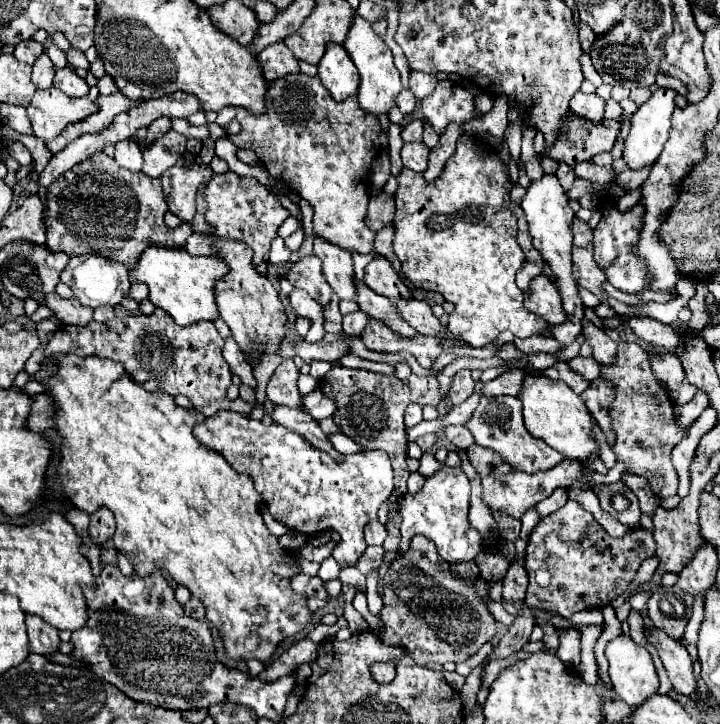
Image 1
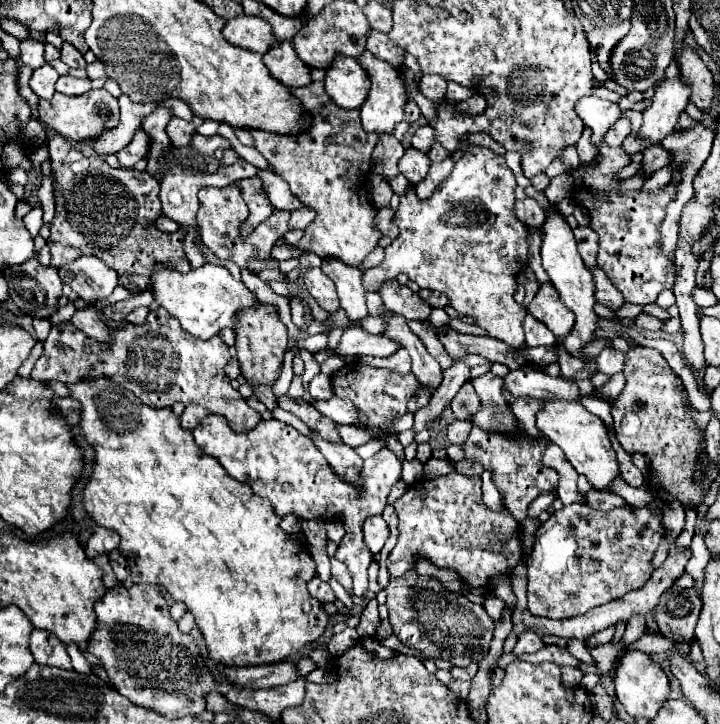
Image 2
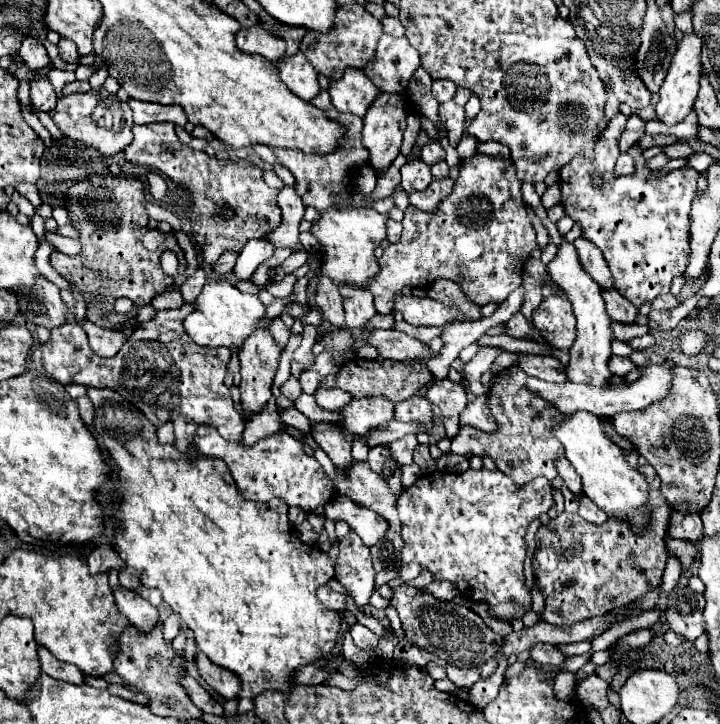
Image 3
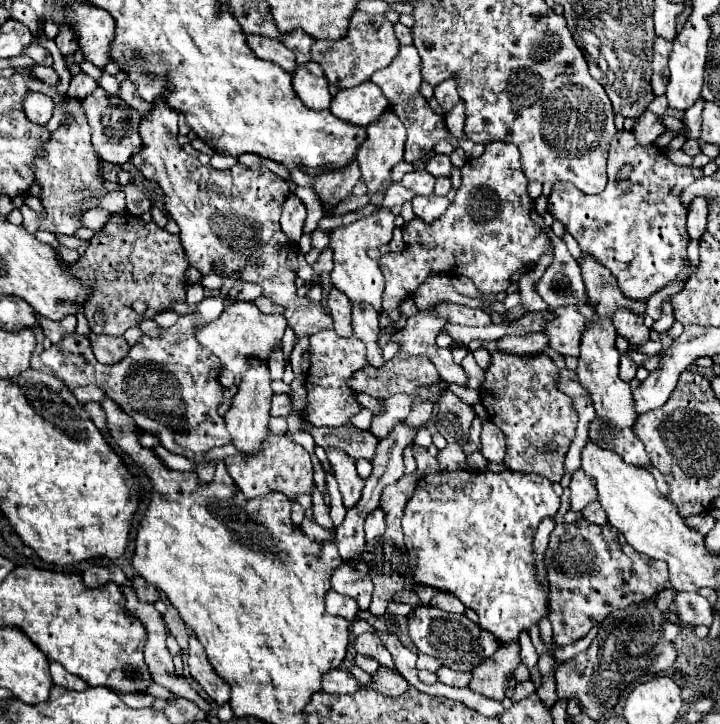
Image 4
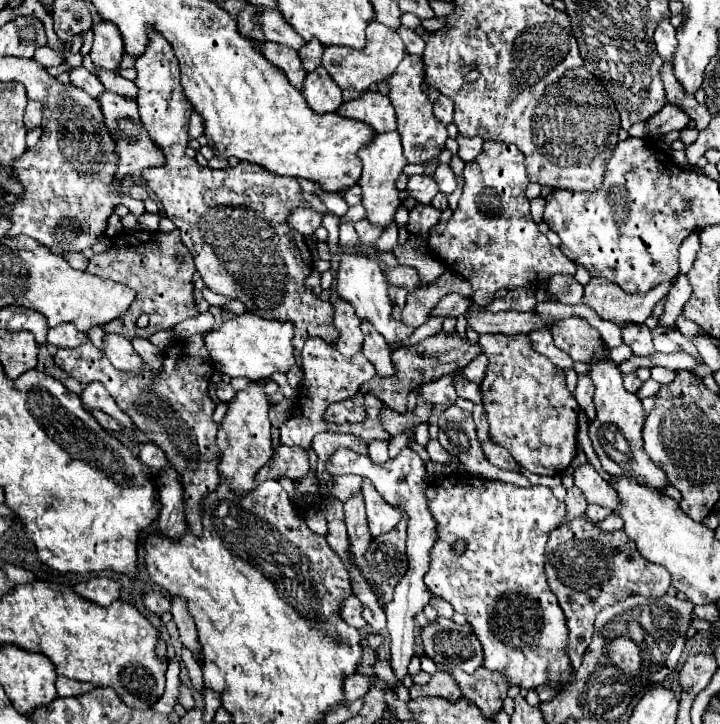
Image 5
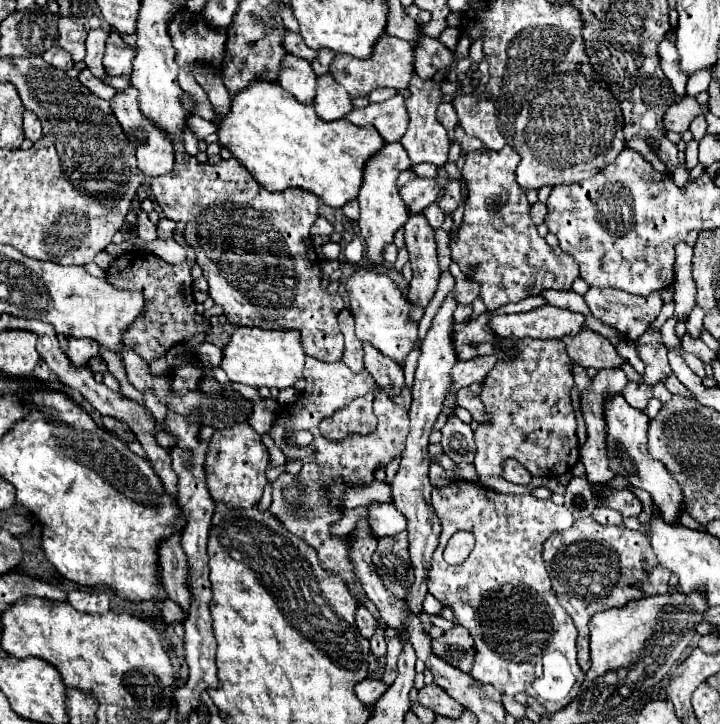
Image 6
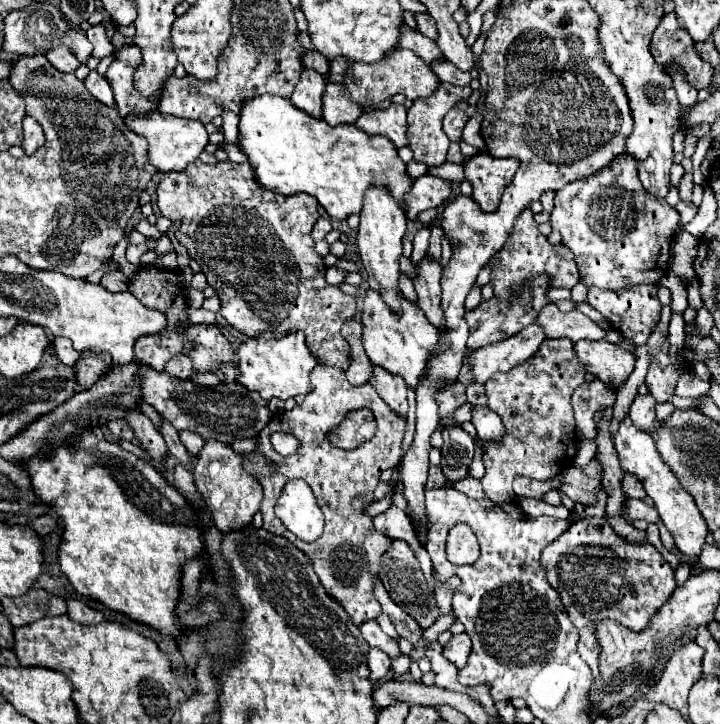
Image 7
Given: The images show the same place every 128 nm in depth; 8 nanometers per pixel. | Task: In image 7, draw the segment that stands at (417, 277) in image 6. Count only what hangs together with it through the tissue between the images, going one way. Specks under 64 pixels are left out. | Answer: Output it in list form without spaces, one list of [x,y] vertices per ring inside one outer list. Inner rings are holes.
[[[424,258],[418,264],[418,268],[420,268],[420,274],[414,280],[414,286],[416,286],[416,292],[418,292],[418,306],[424,310],[428,322],[432,326],[436,326],[438,334],[442,334],[446,330],[444,312],[440,308],[440,296],[442,296],[440,272],[442,272],[442,268],[428,258]]]

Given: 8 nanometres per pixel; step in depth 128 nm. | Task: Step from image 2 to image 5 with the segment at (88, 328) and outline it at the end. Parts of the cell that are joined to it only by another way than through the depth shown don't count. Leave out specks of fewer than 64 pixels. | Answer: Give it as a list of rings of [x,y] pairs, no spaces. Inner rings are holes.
[[[106,334],[104,344],[106,346],[102,352],[104,352],[104,356],[108,356],[108,360],[114,364],[114,368],[118,368],[122,372],[132,372],[132,374],[142,372],[142,358],[134,352],[128,338],[116,336],[116,334]]]

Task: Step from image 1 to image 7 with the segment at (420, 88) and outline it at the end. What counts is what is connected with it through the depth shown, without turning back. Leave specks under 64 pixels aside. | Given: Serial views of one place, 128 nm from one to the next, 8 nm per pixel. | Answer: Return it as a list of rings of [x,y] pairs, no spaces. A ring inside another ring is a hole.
[[[452,110],[444,118],[444,132],[452,142],[462,142],[462,128],[468,122],[468,114],[464,110]]]

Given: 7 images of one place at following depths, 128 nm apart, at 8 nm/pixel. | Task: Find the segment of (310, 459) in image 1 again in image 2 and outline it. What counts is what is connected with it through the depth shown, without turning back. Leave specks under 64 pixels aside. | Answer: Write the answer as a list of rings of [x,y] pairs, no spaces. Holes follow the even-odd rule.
[[[206,416],[192,430],[192,434],[196,444],[208,456],[214,456],[232,478],[250,484],[254,494],[266,496],[272,502],[278,516],[296,514],[300,520],[340,518],[346,528],[346,534],[338,544],[334,558],[348,566],[354,580],[354,596],[364,598],[368,590],[368,566],[374,560],[374,556],[362,540],[360,524],[364,522],[364,516],[382,514],[382,510],[386,508],[390,488],[400,480],[402,462],[396,458],[392,450],[382,448],[376,456],[364,460],[364,488],[356,488],[340,480],[332,472],[332,468],[328,468],[328,462],[312,444],[312,440],[304,438],[292,426],[278,420],[262,420],[252,432],[236,434],[232,432],[232,428],[228,428],[222,416]]]

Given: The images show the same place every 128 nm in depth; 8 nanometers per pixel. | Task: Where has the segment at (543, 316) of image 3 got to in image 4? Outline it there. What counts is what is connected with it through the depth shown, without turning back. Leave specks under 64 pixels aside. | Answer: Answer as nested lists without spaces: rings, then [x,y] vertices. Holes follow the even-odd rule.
[[[562,306],[554,312],[556,312],[556,318],[546,324],[546,336],[550,338],[550,346],[562,356],[576,356],[578,358],[578,354],[580,354],[580,350],[578,350],[580,348],[580,336],[586,328],[586,318],[574,306]]]

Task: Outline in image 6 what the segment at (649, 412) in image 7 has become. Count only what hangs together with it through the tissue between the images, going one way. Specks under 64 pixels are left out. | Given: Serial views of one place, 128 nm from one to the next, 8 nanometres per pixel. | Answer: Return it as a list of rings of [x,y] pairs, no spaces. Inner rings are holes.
[[[630,382],[630,384],[624,388],[622,396],[626,398],[626,402],[628,402],[632,408],[646,412],[646,406],[648,406],[648,402],[650,402],[650,398],[652,398],[652,388],[648,388],[646,384]]]

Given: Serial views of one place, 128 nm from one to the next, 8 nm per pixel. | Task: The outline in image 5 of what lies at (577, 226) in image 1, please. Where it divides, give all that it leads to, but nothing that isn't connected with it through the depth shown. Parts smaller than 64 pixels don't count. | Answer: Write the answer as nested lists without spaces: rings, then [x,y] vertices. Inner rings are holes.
[[[692,232],[680,246],[680,272],[682,274],[686,274],[688,268],[692,268],[692,260],[696,260],[698,250],[700,250],[700,236],[698,232]],[[592,278],[584,288],[582,302],[598,312],[602,320],[614,322],[620,328],[626,324],[644,324],[652,316],[656,302],[660,302],[672,284],[658,284],[644,296],[620,292],[620,286],[608,280]]]

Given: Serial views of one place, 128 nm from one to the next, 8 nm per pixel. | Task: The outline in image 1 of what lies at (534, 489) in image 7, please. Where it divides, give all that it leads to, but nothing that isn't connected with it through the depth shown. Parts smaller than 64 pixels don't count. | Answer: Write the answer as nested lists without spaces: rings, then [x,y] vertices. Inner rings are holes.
[[[462,370],[454,376],[454,382],[452,382],[452,388],[448,392],[448,398],[452,404],[460,404],[464,402],[474,390],[474,380],[470,376],[470,370]]]

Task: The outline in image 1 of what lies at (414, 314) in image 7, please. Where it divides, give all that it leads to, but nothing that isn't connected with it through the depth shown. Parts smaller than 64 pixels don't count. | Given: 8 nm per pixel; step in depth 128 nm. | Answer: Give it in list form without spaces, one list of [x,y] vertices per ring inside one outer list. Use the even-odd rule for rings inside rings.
[[[306,74],[286,76],[274,80],[268,90],[268,114],[248,116],[248,112],[238,112],[238,122],[242,132],[238,136],[228,136],[236,148],[256,152],[258,160],[268,168],[270,176],[282,180],[294,194],[304,198],[314,208],[314,238],[322,238],[330,244],[336,244],[348,252],[368,254],[374,250],[376,232],[364,224],[366,208],[370,200],[368,176],[372,160],[380,152],[380,122],[372,116],[360,112],[356,96],[350,96],[344,102],[332,100],[330,92],[322,86],[320,78],[310,78]],[[277,236],[271,243],[268,261],[271,264],[285,263],[289,260],[291,252],[286,248],[284,240]]]

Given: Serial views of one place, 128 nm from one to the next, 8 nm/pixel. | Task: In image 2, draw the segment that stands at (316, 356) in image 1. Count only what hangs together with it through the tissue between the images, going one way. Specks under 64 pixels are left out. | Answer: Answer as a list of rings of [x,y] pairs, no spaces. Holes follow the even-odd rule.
[[[362,328],[344,330],[338,352],[350,356],[390,356],[400,348],[400,342],[384,336],[384,334],[368,334]]]

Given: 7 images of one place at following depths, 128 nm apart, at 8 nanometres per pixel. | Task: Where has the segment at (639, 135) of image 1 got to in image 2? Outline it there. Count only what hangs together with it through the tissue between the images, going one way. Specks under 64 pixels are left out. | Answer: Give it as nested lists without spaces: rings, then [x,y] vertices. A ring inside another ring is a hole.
[[[666,78],[656,86],[656,94],[652,106],[644,112],[644,124],[640,136],[654,146],[668,136],[676,124],[680,112],[686,110],[690,102],[690,86],[680,78]]]

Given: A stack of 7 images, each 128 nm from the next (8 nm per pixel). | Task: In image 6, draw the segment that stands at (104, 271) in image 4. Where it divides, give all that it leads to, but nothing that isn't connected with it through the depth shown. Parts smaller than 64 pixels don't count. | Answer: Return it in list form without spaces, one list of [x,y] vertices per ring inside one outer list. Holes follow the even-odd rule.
[[[138,254],[138,264],[112,264],[108,270],[108,282],[114,288],[126,288],[126,290],[138,290],[144,294],[148,316],[144,320],[138,320],[128,328],[128,336],[124,336],[124,342],[148,364],[160,356],[164,356],[170,348],[184,344],[188,338],[196,334],[208,334],[210,322],[196,312],[194,302],[194,288],[192,288],[192,276],[190,276],[190,264],[168,264],[160,260],[154,254]]]

